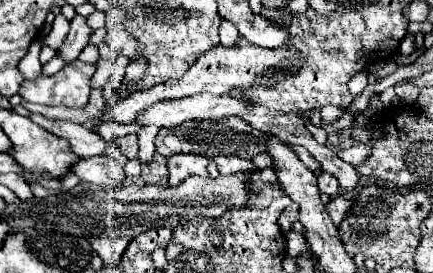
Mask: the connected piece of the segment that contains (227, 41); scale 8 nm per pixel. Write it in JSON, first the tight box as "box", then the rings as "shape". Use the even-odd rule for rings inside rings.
{"box":[219,20,239,46],"shape":[[[223,20],[219,26],[219,34],[221,34],[221,44],[223,46],[231,46],[235,44],[235,40],[239,38],[237,28],[233,28],[233,24],[229,24],[229,20]]]}

